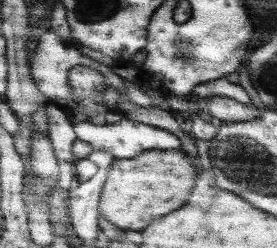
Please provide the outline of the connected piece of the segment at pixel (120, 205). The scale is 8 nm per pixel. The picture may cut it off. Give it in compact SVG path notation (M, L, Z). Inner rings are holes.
M178 150L142 152L130 160L114 160L102 186L97 211L120 230L142 230L152 220L180 208L194 184L190 160Z

